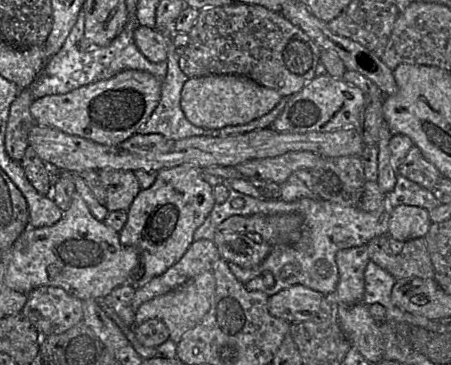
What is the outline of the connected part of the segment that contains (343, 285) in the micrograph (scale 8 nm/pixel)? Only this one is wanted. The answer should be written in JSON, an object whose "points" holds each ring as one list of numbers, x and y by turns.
{"points":[[367,245,340,250,336,261,339,270,336,289,339,304,361,303,365,293,365,270,370,262]]}

